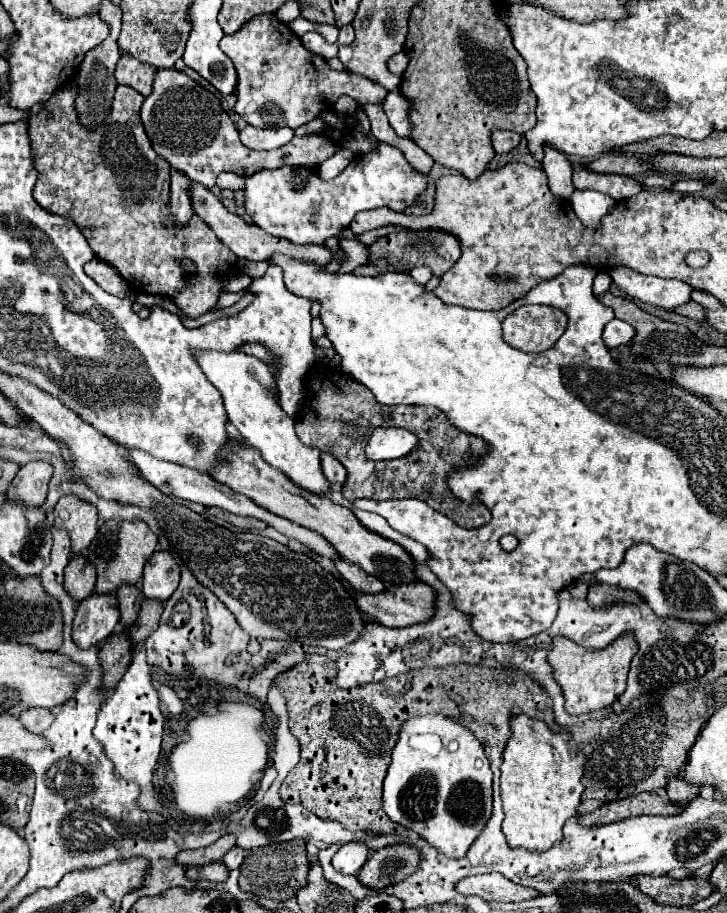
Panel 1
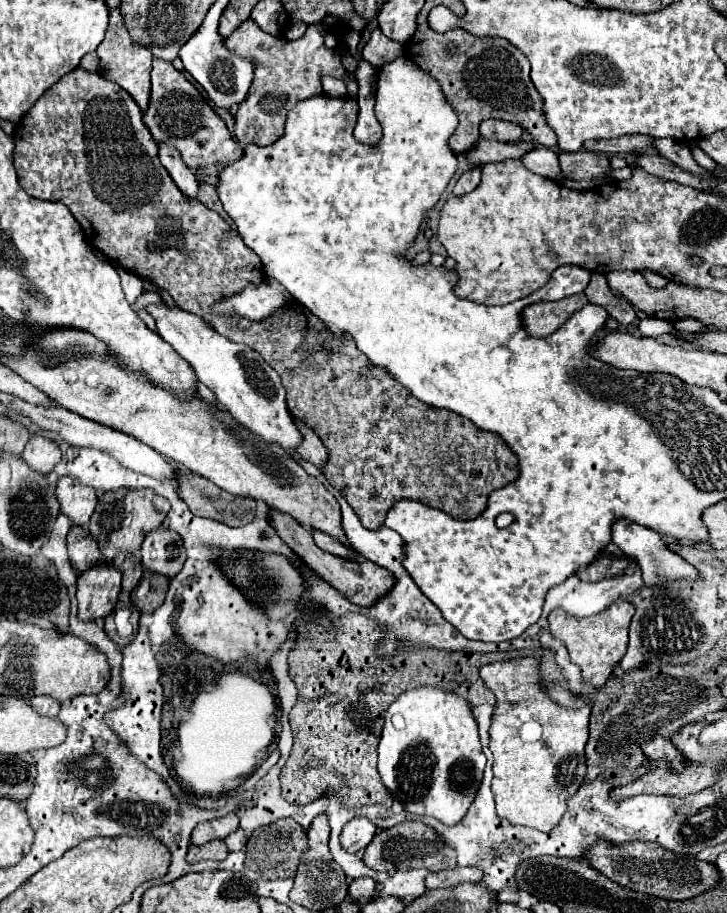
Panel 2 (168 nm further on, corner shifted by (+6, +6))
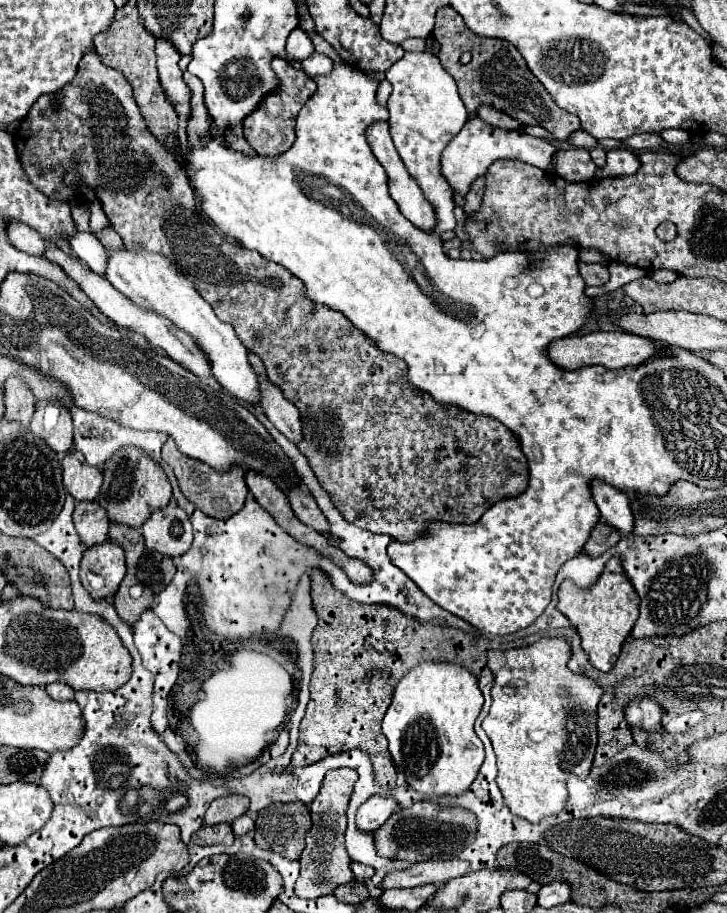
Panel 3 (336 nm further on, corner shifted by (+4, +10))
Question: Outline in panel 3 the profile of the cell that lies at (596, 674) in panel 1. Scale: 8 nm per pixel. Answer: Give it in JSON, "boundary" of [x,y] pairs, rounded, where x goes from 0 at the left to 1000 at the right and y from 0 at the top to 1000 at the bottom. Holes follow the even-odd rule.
{"boundary":[[[842,610],[825,628],[820,641],[812,645],[792,643],[790,636],[779,634],[768,647],[768,667],[792,685],[801,698],[801,711],[809,715],[814,728],[825,735],[839,735],[853,717],[856,704],[864,700],[872,680],[878,678],[880,654],[856,621],[853,610]]]}

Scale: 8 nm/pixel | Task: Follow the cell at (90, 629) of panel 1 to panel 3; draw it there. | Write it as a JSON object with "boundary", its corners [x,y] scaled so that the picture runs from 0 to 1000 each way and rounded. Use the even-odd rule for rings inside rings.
{"boundary":[[[143,593],[116,604],[110,617],[110,634],[129,656],[157,652],[171,630],[173,630],[171,601],[162,595]]]}

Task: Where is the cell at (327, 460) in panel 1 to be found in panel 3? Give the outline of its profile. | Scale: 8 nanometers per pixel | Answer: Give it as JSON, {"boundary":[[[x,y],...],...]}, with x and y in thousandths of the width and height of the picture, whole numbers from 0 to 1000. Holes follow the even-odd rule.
{"boundary":[[[341,384],[341,398],[347,400],[352,413],[355,413],[355,424],[358,424],[358,446],[366,452],[369,461],[402,485],[410,485],[415,479],[415,465],[413,465],[413,452],[410,448],[391,435],[388,426],[371,419],[366,411],[363,395]]]}

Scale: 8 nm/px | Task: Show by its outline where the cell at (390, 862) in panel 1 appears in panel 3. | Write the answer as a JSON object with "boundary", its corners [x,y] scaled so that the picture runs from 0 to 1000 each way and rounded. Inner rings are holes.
{"boundary":[[[578,877],[567,884],[547,886],[523,908],[514,910],[514,921],[517,932],[534,941],[545,941],[550,932],[553,941],[567,945],[591,941],[627,941],[630,928],[652,921],[655,906],[655,893],[638,884],[608,884],[594,877]]]}

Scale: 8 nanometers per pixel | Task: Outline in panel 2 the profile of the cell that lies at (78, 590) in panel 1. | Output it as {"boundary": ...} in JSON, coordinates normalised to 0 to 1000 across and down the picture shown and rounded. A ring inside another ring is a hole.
{"boundary":[[[96,579],[94,584],[94,608],[99,623],[110,630],[118,623],[127,623],[135,617],[135,597],[124,593],[124,584],[116,579]]]}

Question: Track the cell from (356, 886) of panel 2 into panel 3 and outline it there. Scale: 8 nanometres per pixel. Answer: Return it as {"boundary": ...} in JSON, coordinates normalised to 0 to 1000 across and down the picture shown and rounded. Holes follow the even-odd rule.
{"boundary":[[[484,945],[484,954],[487,954],[490,965],[506,965],[514,958],[514,950],[498,947],[498,945]]]}

